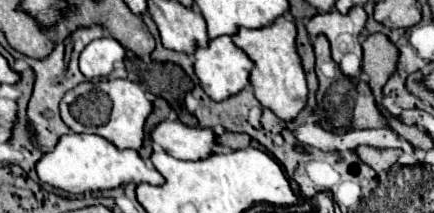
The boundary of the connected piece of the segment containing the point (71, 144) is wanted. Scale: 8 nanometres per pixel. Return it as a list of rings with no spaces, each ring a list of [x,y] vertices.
[[[67,133],[65,137],[59,137],[57,145],[51,151],[43,153],[35,169],[43,183],[49,183],[51,187],[75,195],[87,191],[99,191],[99,189],[113,189],[123,183],[161,185],[165,181],[153,167],[147,167],[143,163],[137,151],[131,149],[119,151],[107,139],[97,135],[85,135],[85,133]]]

